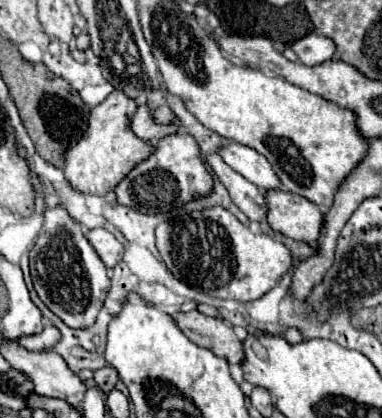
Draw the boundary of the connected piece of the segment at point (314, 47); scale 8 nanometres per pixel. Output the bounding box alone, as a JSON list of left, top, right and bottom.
[291,34,335,66]

